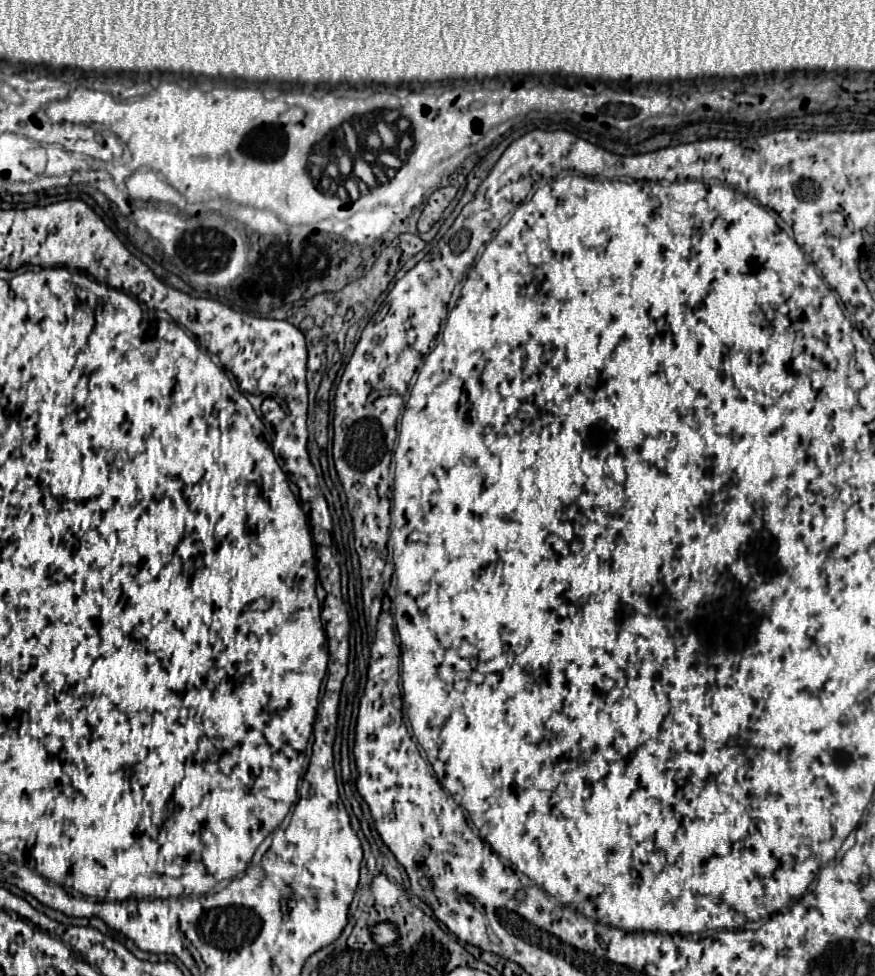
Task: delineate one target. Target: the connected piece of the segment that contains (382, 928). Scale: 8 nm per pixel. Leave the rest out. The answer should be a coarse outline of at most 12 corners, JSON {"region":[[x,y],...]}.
{"region":[[380,923],[372,929],[380,945],[392,945],[396,941],[394,927]]}

